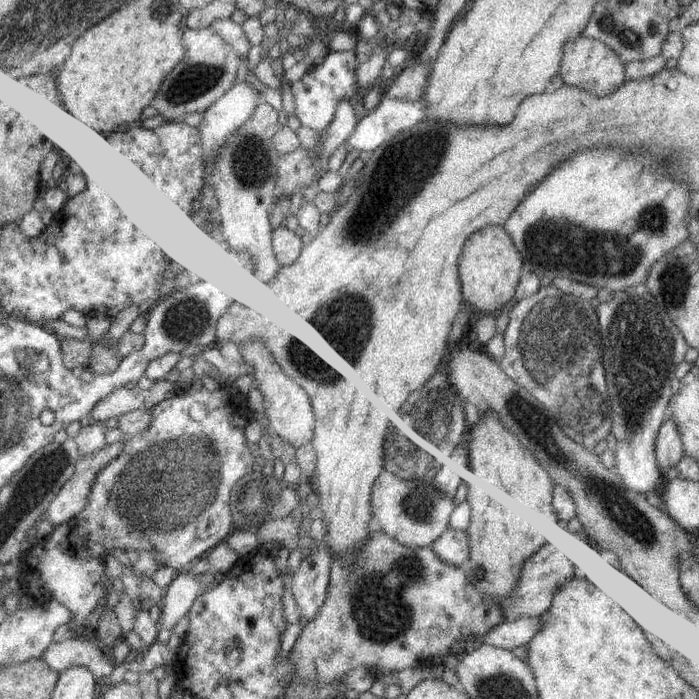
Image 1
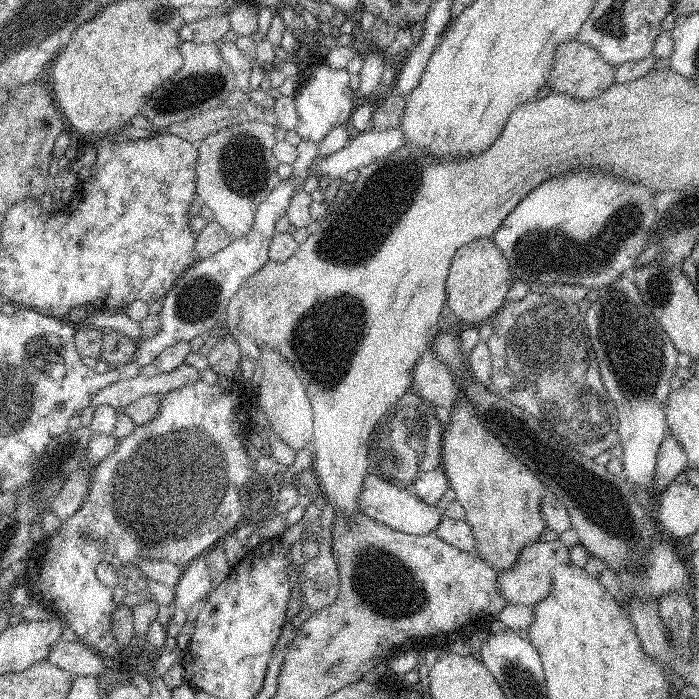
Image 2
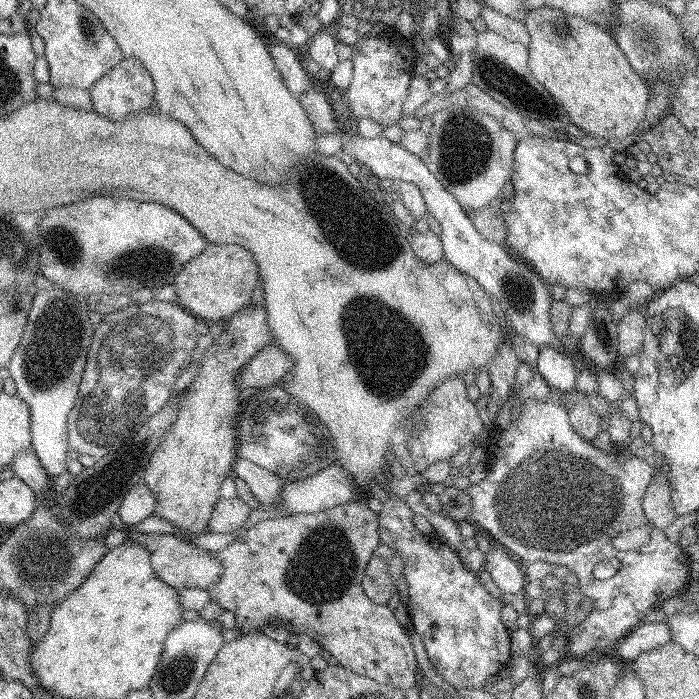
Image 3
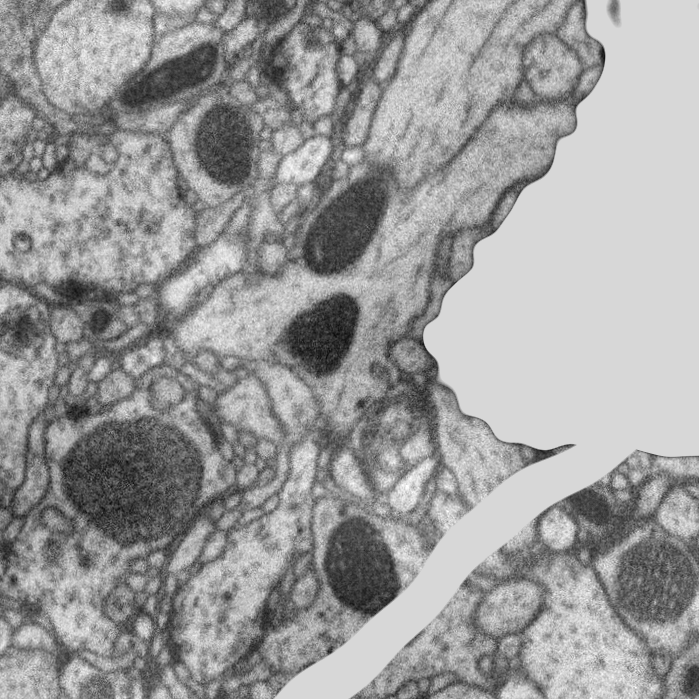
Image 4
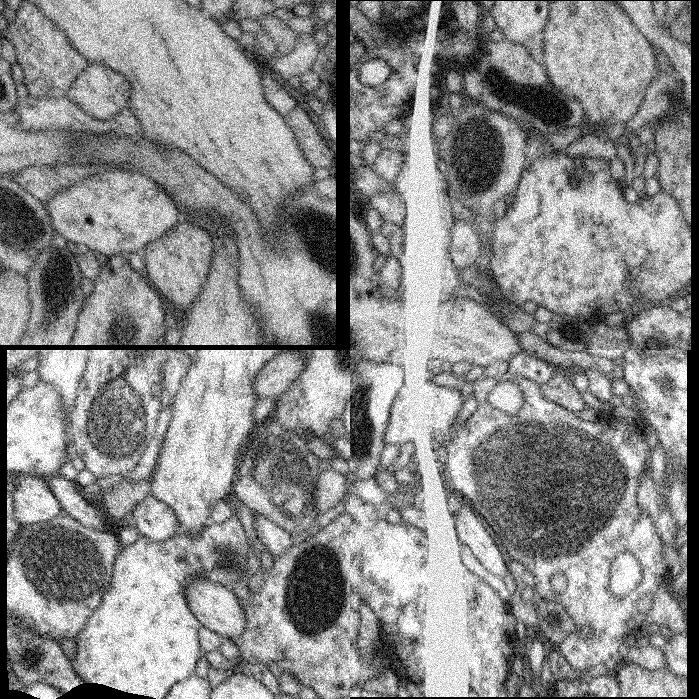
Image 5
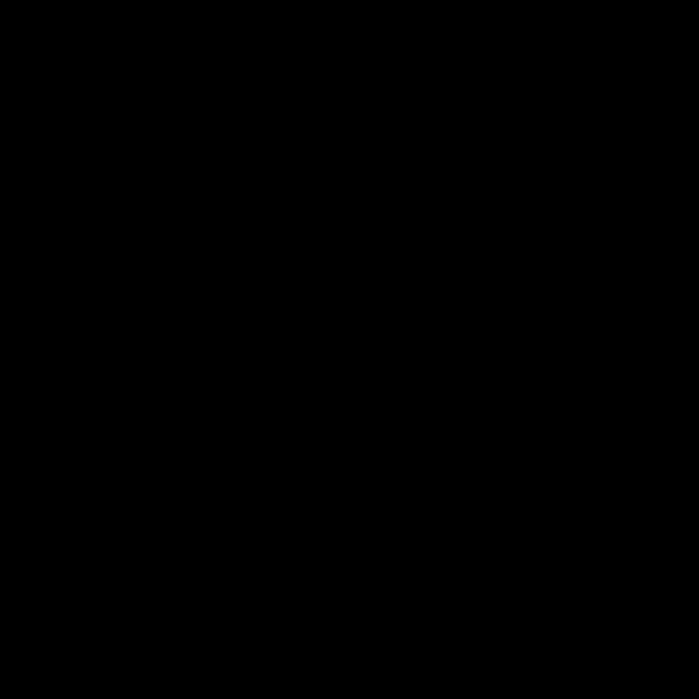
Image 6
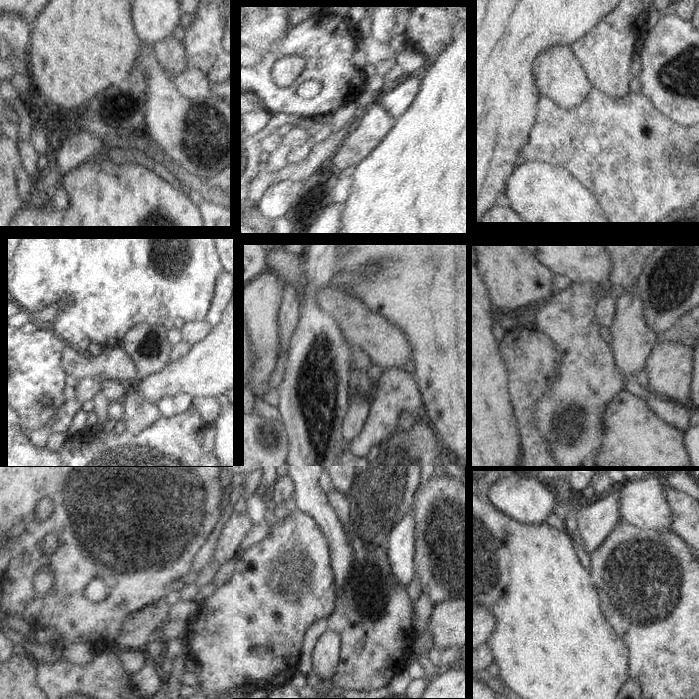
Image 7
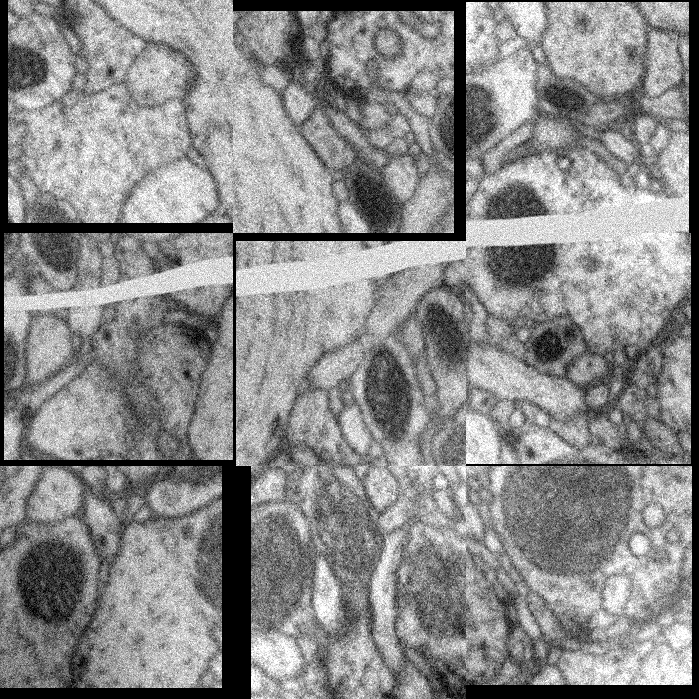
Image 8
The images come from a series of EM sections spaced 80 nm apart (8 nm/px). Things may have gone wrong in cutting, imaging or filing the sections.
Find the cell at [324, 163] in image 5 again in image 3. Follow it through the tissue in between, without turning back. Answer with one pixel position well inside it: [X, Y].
[316, 104]

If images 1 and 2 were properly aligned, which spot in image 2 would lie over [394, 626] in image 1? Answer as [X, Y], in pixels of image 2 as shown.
[414, 600]

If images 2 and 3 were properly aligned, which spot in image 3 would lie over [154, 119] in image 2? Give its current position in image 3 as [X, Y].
[550, 122]

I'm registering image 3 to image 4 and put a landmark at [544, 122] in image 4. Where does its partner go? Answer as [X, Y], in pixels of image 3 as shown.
[136, 150]

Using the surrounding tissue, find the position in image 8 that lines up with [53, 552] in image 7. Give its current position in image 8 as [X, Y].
[633, 552]

